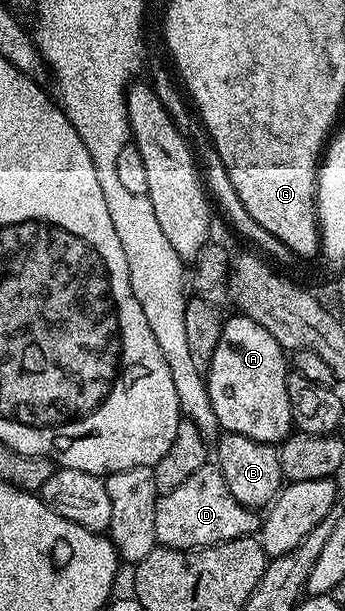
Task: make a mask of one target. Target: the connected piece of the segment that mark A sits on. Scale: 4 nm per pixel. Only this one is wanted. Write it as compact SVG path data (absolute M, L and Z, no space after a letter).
M245 316L227 317L223 321L223 331L212 355L211 366L206 371L206 391L212 400L212 408L216 412L219 427L227 434L248 436L257 442L281 444L292 433L290 421L290 405L288 404L288 354L281 344L268 332L268 328L260 328L256 320Z

